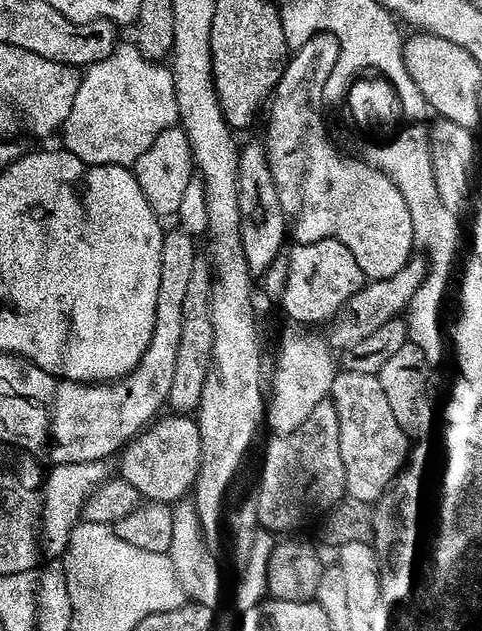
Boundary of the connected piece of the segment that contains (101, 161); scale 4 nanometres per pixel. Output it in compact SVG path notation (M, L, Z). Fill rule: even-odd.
M120 41L115 50L82 71L77 96L61 127L61 146L87 166L131 168L161 131L178 122L170 69L143 55L134 41Z

